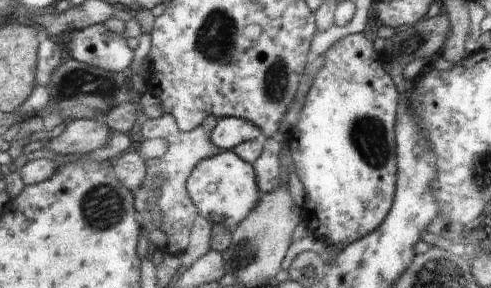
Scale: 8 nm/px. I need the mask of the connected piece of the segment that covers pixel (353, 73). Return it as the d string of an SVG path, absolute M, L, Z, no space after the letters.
M364 33L343 36L322 55L324 64L312 80L298 124L286 136L286 144L293 168L305 190L305 232L323 240L328 247L334 244L345 247L380 228L393 207L398 178L394 144L398 90L384 70L381 53L374 49L374 41L366 38Z

